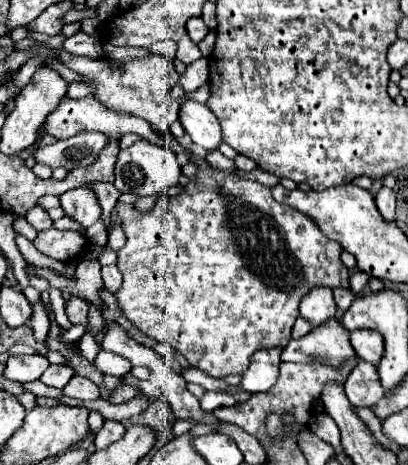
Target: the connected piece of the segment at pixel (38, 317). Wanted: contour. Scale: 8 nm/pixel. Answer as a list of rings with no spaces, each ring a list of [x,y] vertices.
[[[39,300],[33,306],[33,317],[29,321],[30,327],[33,329],[34,336],[38,341],[46,343],[46,338],[50,328],[50,319],[43,306],[41,300]]]

